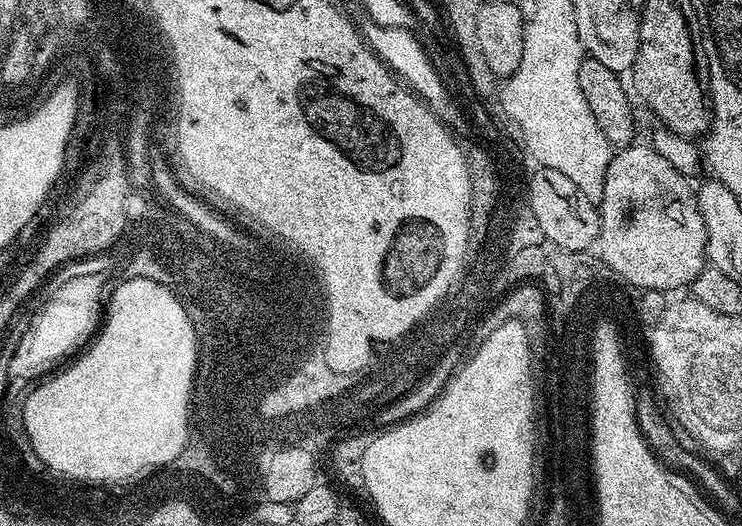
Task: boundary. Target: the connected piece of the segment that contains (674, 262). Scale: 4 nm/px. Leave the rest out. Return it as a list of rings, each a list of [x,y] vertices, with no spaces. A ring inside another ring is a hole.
[[[640,142],[633,143],[627,148],[619,149],[613,155],[610,166],[606,170],[606,182],[602,190],[602,198],[598,202],[598,211],[600,213],[598,255],[600,258],[609,261],[610,266],[614,266],[618,270],[618,274],[621,275],[621,278],[626,283],[635,282],[636,284],[652,284],[654,286],[672,286],[676,290],[687,289],[706,266],[706,222],[702,222],[702,214],[696,205],[696,197],[693,189],[688,189],[688,184],[689,181],[680,176],[678,170],[674,170],[674,166],[670,166],[670,162],[666,162],[666,158],[662,158],[662,154],[658,154],[650,146],[644,145],[643,148]]]

